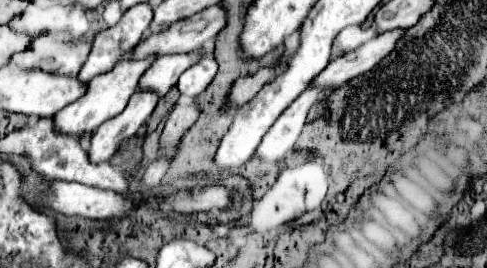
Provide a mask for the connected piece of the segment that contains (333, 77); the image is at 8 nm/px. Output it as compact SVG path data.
M402 29L386 31L382 35L372 37L362 47L358 47L338 59L332 59L326 65L326 69L318 77L314 77L310 87L320 89L320 91L334 91L340 85L344 85L346 81L370 71L382 57L386 57L394 49L394 45L402 37L402 33L404 33Z

